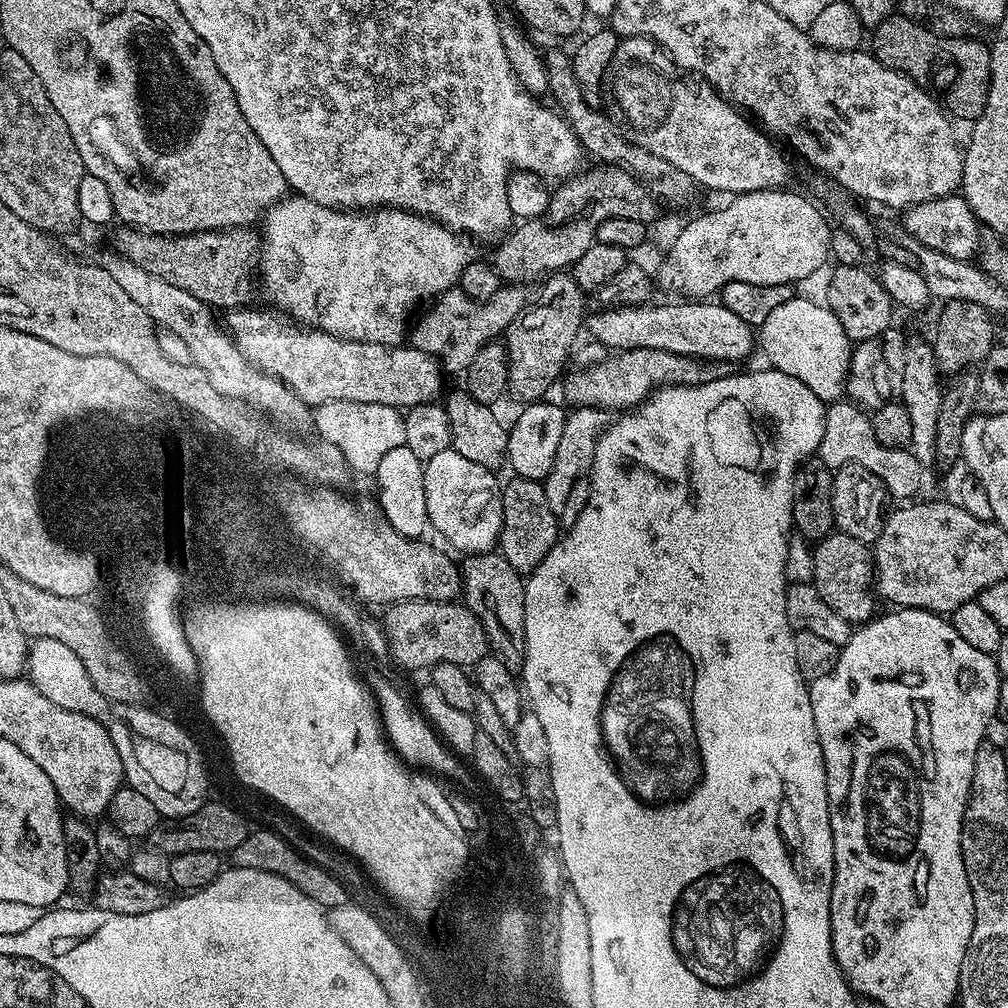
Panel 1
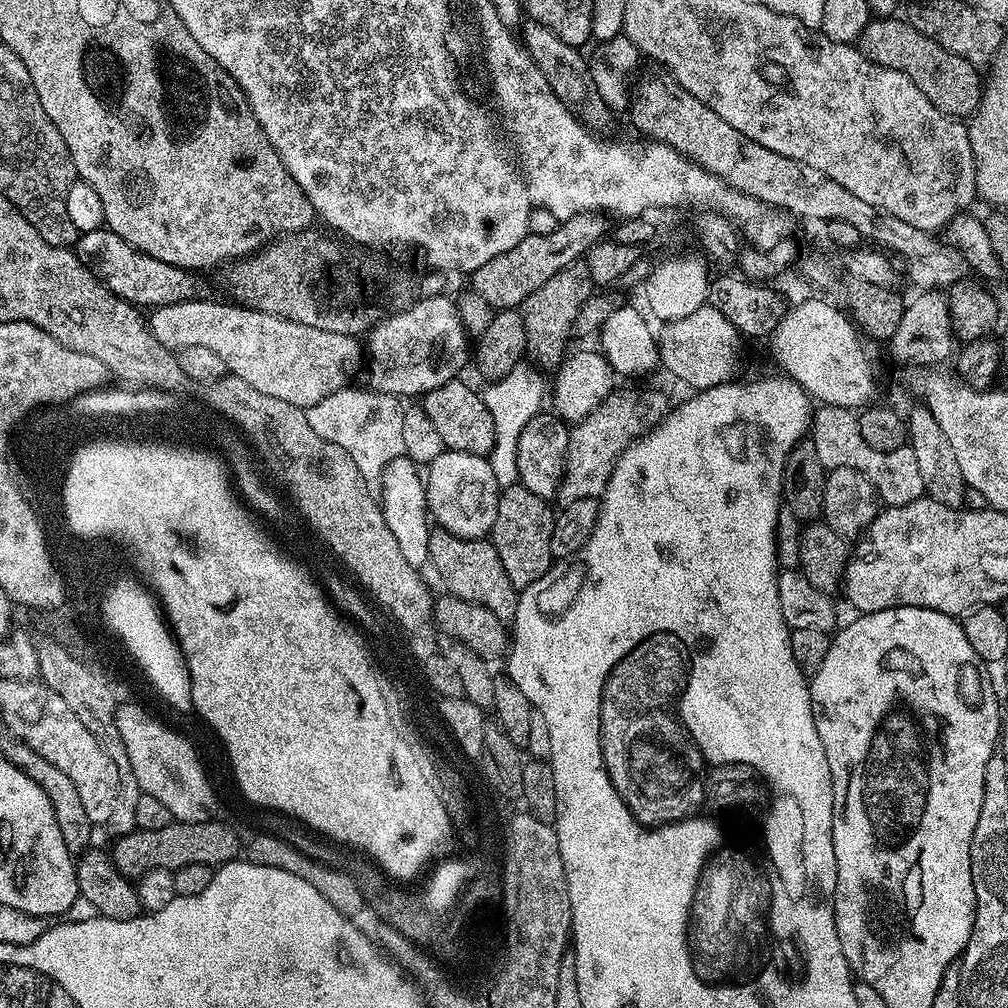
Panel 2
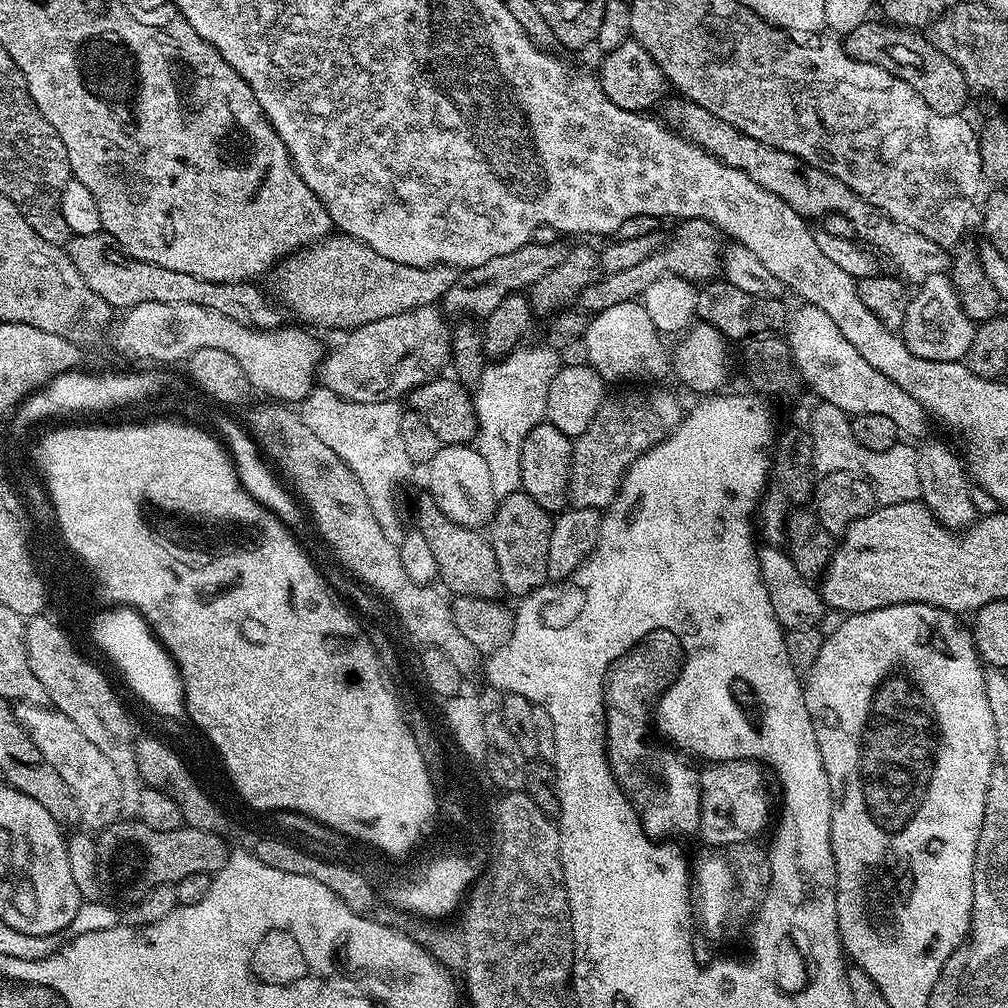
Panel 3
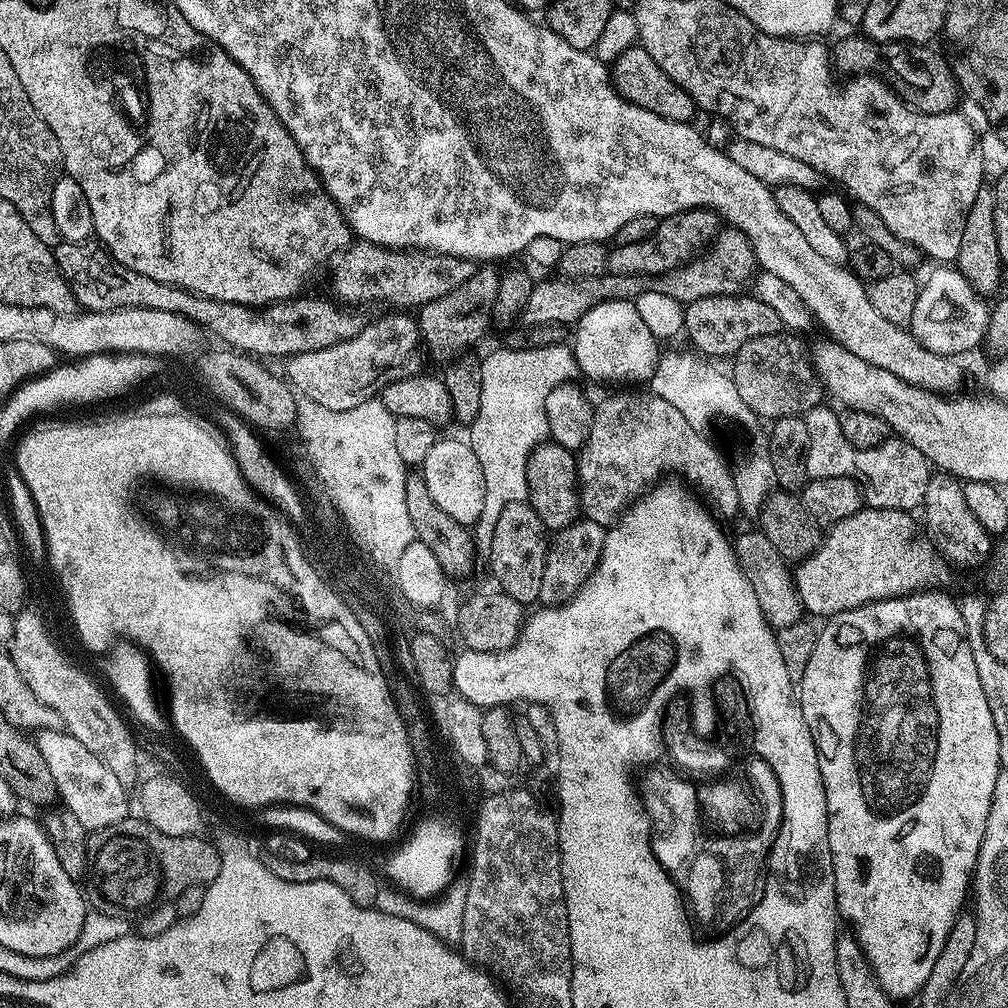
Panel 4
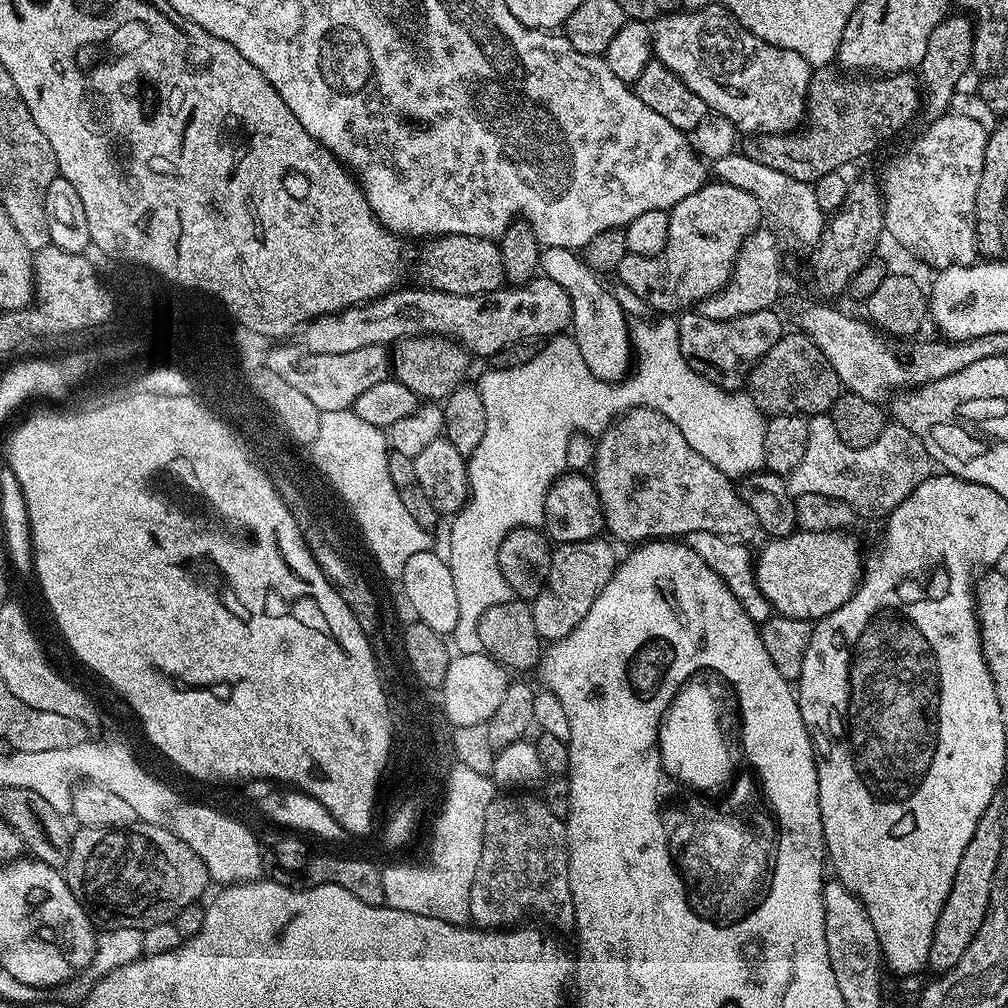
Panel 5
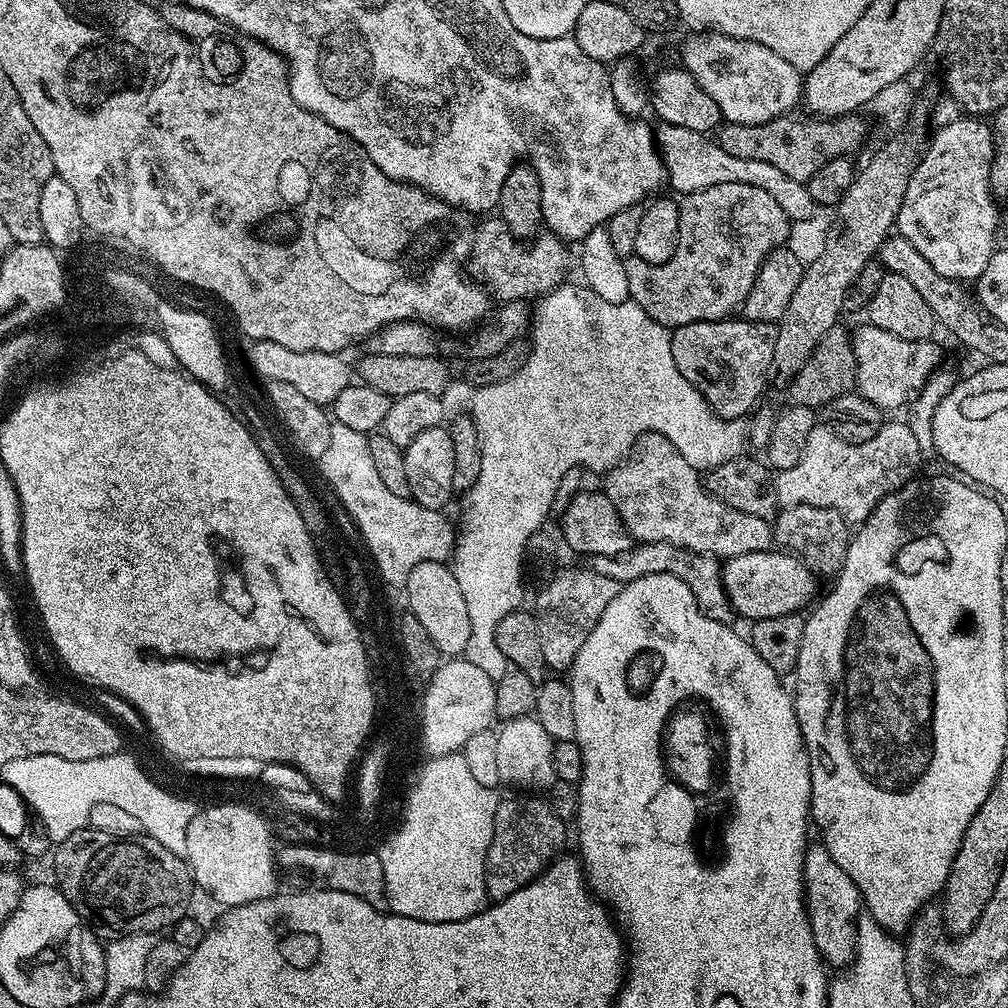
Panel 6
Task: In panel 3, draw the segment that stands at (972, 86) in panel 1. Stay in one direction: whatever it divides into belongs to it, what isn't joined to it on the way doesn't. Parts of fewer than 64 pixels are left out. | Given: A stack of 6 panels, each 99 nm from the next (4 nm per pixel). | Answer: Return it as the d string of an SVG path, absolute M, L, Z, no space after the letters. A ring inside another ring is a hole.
M869 22L858 26L858 30L843 33L842 43L846 54L858 62L870 62L874 66L882 66L882 70L890 70L890 74L914 86L930 110L947 116L961 115L970 99L968 83L962 70L958 70L958 66L950 62L942 50L935 48L923 31L901 28L898 24L879 23Z

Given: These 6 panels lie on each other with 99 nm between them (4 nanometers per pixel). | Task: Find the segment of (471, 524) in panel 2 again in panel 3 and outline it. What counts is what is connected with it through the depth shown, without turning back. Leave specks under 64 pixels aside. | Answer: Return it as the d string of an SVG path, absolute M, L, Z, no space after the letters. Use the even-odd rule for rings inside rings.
M462 444L441 446L435 461L427 465L427 491L432 493L436 505L454 522L464 528L483 529L496 512L498 498L494 486L490 486L490 469L475 447Z

